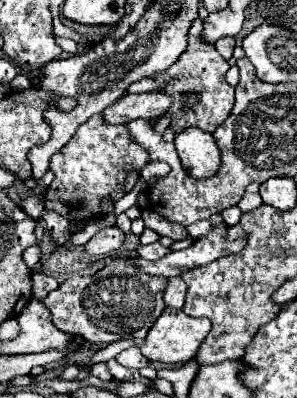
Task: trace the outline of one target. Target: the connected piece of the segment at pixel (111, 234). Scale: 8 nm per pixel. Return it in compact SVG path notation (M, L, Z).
M108 227L98 231L86 245L84 251L88 255L112 255L124 243L124 233L118 227Z

